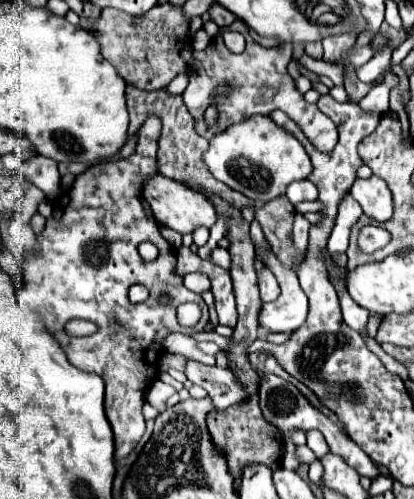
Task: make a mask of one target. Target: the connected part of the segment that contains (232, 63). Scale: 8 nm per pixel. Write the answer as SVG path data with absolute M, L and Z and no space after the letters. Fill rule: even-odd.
M236 19L228 31L240 31L244 37L246 37L246 49L244 53L236 55L232 51L228 51L228 47L224 45L222 41L222 35L214 37L210 41L210 45L202 51L202 53L194 53L194 65L190 69L190 83L184 91L184 99L186 99L186 105L192 113L192 117L196 119L196 129L202 137L212 137L212 133L216 133L218 129L226 129L228 125L232 123L238 123L246 117L252 117L252 115L270 115L270 111L274 109L280 109L284 111L292 121L298 123L298 127L304 131L304 135L310 139L310 143L322 151L322 153L330 153L334 149L334 145L338 143L338 131L336 131L336 125L330 117L326 117L324 113L320 113L320 109L316 105L310 105L304 101L302 93L294 87L294 79L288 75L286 67L292 59L292 43L282 43L278 47L272 47L272 49L266 49L262 45L258 45L250 33L248 33L248 27ZM222 81L230 81L234 83L238 89L234 93L230 93L228 97L222 97L218 101L218 123L216 125L206 125L204 123L204 111L206 107L210 105L210 97L216 89L218 83Z

